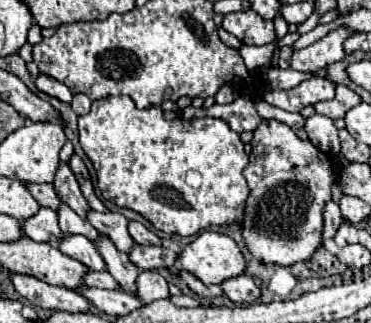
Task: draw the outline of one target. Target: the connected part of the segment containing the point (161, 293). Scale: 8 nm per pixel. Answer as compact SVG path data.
M141 271L137 277L137 297L141 303L151 303L155 299L167 299L167 281L159 271Z

